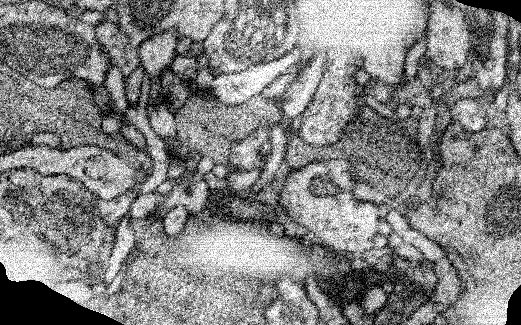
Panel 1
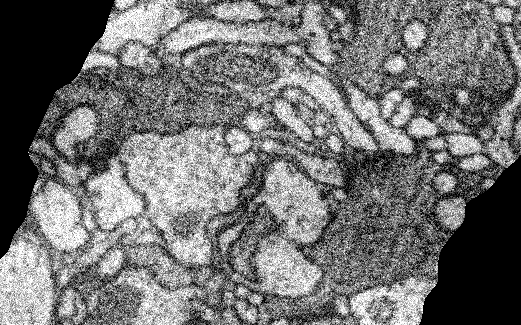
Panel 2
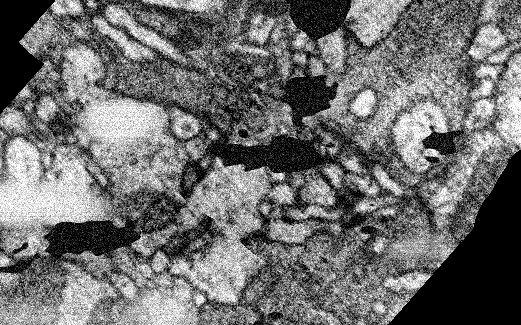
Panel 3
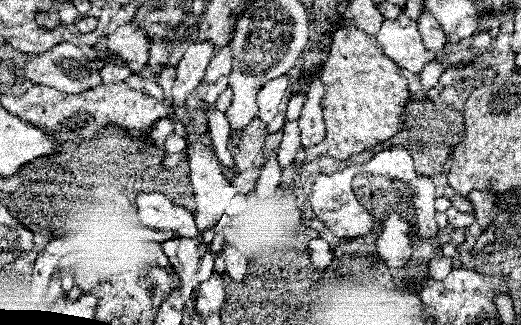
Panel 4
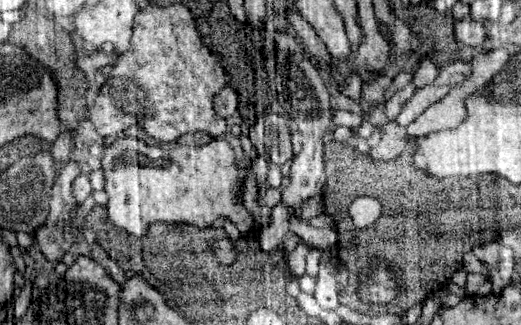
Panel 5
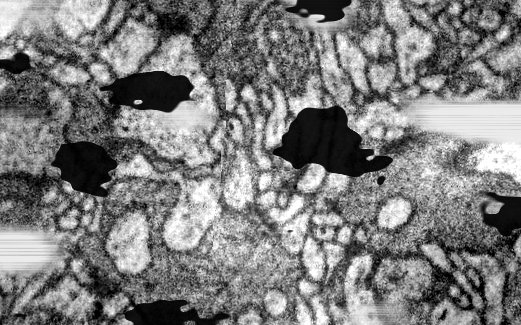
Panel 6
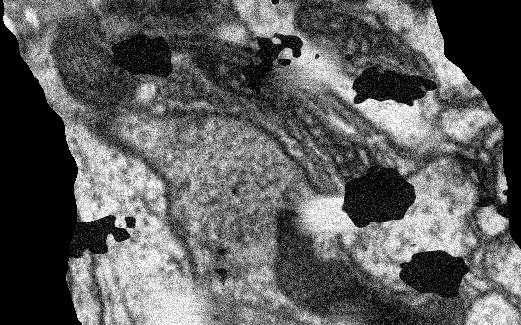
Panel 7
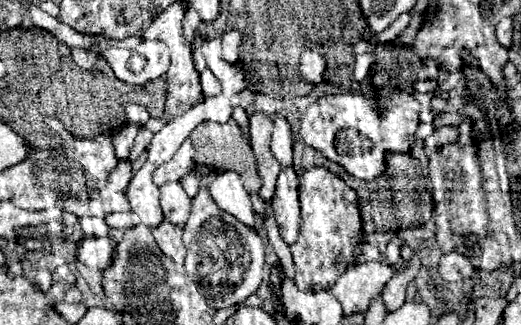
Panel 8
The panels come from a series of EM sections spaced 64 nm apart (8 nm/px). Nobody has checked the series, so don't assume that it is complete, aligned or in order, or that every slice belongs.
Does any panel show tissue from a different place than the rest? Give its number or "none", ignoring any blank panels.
7

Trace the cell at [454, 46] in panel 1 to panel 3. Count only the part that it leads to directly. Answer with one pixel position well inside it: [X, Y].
[24, 171]

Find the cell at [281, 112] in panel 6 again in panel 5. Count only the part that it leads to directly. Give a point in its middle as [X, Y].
[261, 167]

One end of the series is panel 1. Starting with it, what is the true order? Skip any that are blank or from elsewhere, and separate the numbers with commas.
1, 8, 4, 6, 2, 5, 3

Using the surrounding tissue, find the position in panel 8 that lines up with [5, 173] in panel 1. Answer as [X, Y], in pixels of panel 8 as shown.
[56, 18]

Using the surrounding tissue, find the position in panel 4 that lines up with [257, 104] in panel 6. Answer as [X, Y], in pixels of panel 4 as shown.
[277, 132]

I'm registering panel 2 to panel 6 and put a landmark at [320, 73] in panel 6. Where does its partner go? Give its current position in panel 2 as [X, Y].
[257, 46]

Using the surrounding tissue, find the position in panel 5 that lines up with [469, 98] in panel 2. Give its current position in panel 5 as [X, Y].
[371, 291]

